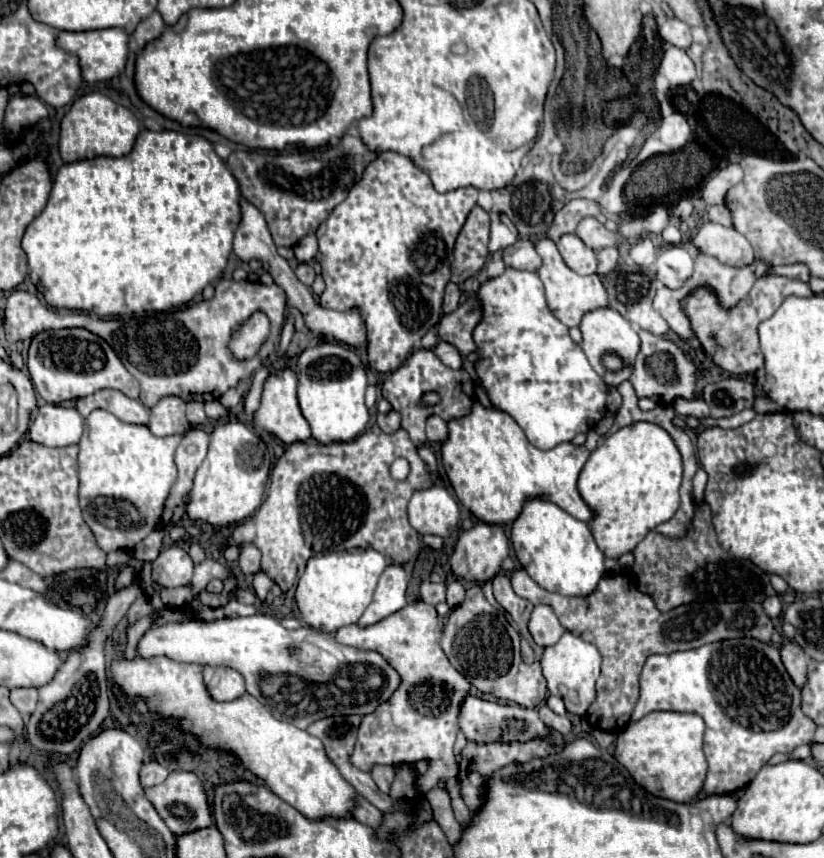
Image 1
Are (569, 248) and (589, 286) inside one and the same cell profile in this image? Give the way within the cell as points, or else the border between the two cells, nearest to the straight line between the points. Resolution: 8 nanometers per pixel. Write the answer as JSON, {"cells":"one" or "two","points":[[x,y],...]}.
{"cells":"two","points":[[556,242],[557,249],[567,267],[570,267],[575,273],[582,276],[593,275]]}

